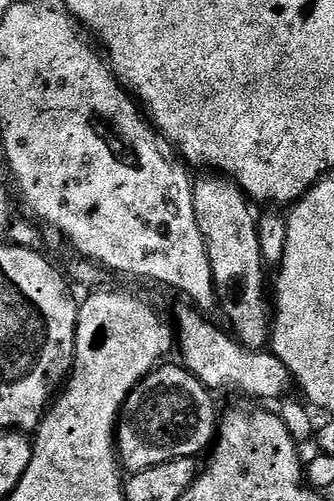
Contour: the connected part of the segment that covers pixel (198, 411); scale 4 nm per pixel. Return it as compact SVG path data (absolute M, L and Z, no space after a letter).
M161 365L147 374L128 394L120 409L120 420L116 423L116 456L129 475L158 468L179 458L200 456L204 449L207 451L213 445L218 430L218 414L216 418L216 410L212 407L213 395L183 365L168 365Z

